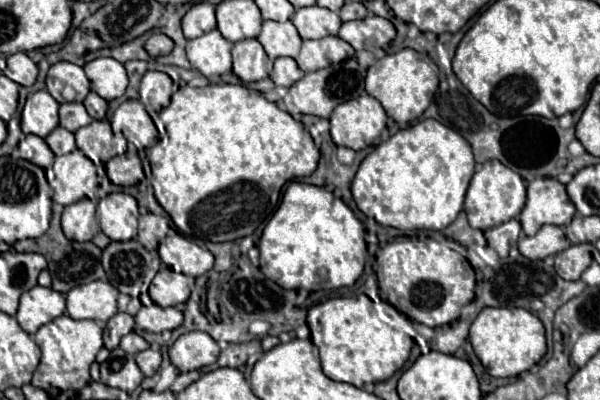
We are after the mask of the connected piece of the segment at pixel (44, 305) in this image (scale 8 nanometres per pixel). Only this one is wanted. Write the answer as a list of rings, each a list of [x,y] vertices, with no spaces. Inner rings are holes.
[[[34,286],[32,290],[20,296],[20,308],[16,320],[28,334],[34,334],[40,326],[62,316],[64,310],[66,310],[64,294],[52,288]]]

